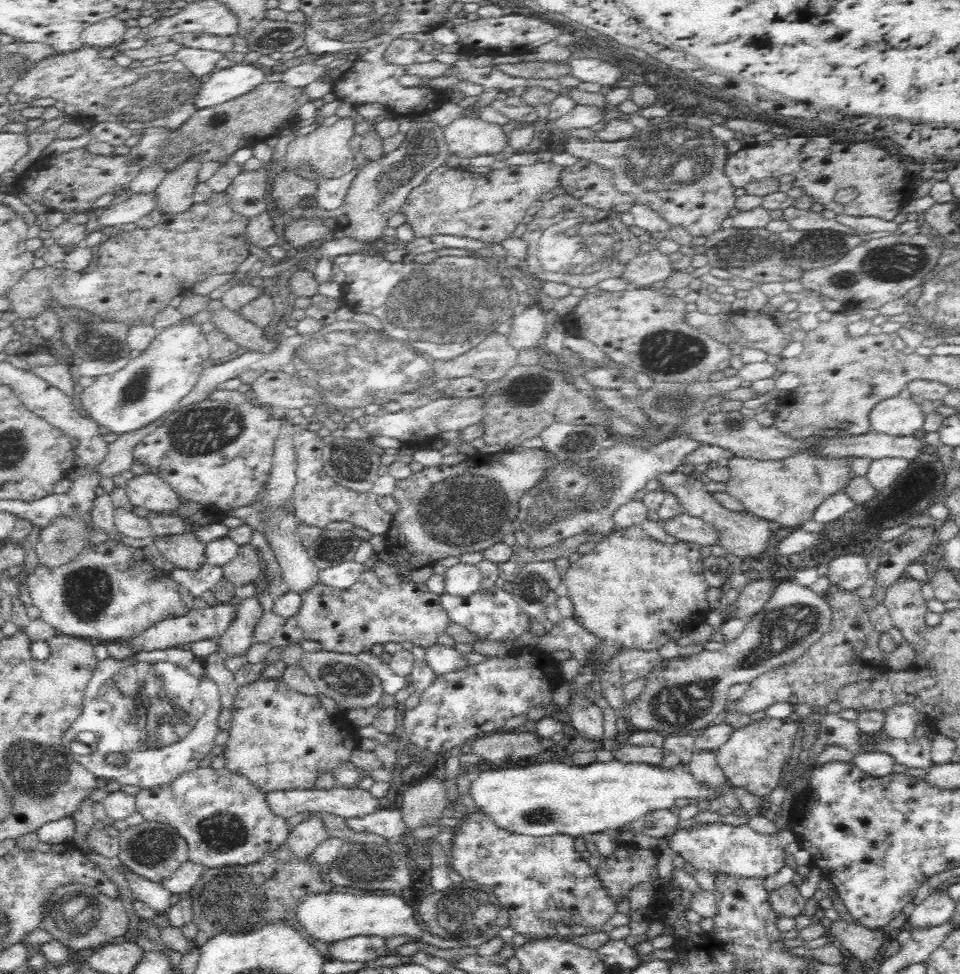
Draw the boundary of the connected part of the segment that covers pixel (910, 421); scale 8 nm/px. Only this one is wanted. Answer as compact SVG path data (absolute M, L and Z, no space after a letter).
M898 395L879 402L869 414L875 433L894 436L916 435L918 430L922 429L924 420L921 405Z

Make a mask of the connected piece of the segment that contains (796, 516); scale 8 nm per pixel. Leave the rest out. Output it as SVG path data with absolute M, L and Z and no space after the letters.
M817 448L800 450L798 454L780 461L733 456L727 467L730 480L726 482L725 492L742 503L744 512L778 522L781 528L800 528L813 518L813 512L823 500L842 491L854 478L848 458L824 458L817 454Z

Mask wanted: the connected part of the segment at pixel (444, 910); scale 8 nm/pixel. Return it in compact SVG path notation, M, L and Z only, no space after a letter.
M464 880L452 884L448 890L434 892L420 902L418 914L426 925L425 930L442 938L458 939L462 944L476 947L497 937L500 929L509 926L508 911L498 902L493 888Z

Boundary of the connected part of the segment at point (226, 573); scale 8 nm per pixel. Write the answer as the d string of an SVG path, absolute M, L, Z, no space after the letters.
M250 543L239 548L238 554L223 566L223 578L235 587L259 583L262 577L260 552Z

